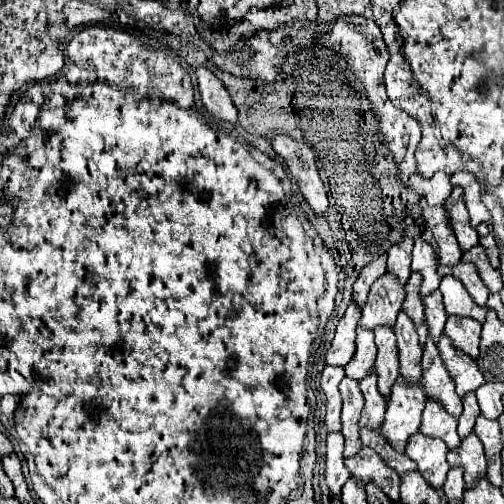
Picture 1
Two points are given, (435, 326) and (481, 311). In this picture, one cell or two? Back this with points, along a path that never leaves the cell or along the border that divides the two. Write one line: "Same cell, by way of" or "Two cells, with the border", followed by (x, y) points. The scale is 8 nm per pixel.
Two cells, with the border (439, 289), (440, 295), (442, 295), (443, 297), (445, 312), (448, 315)

